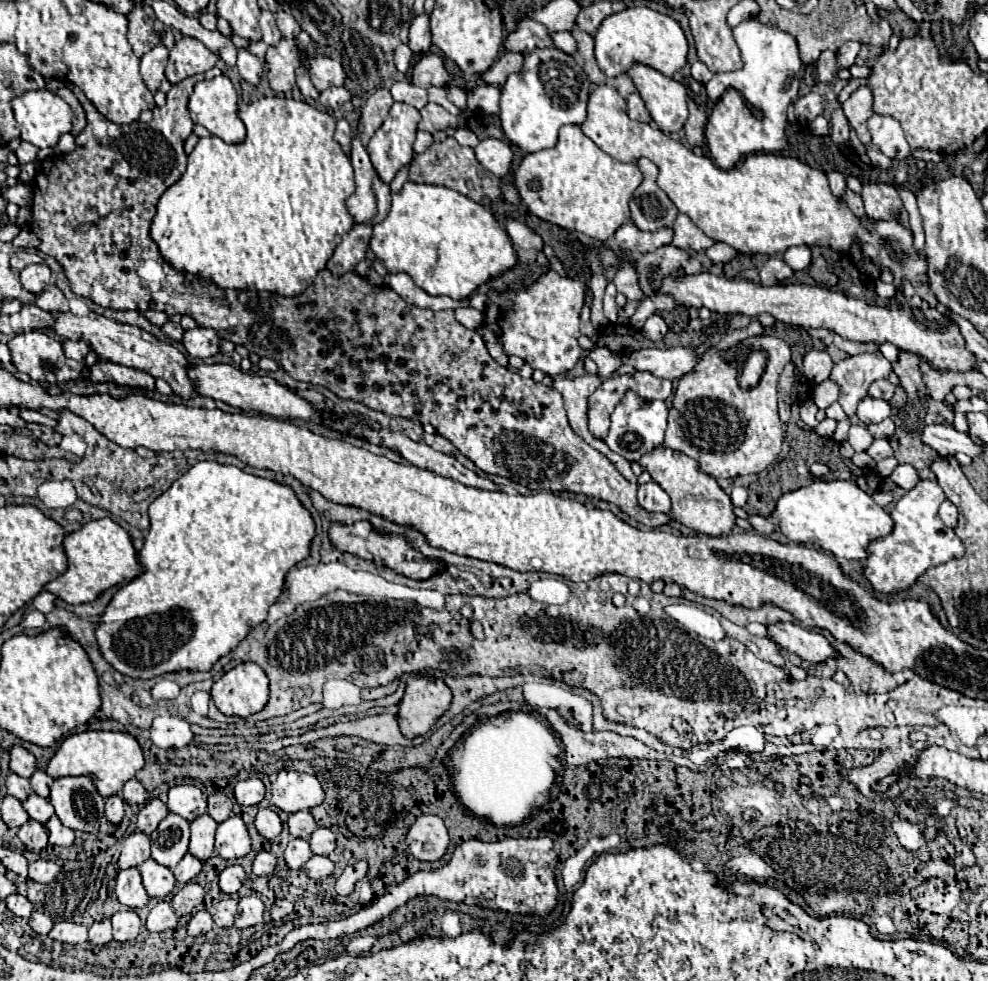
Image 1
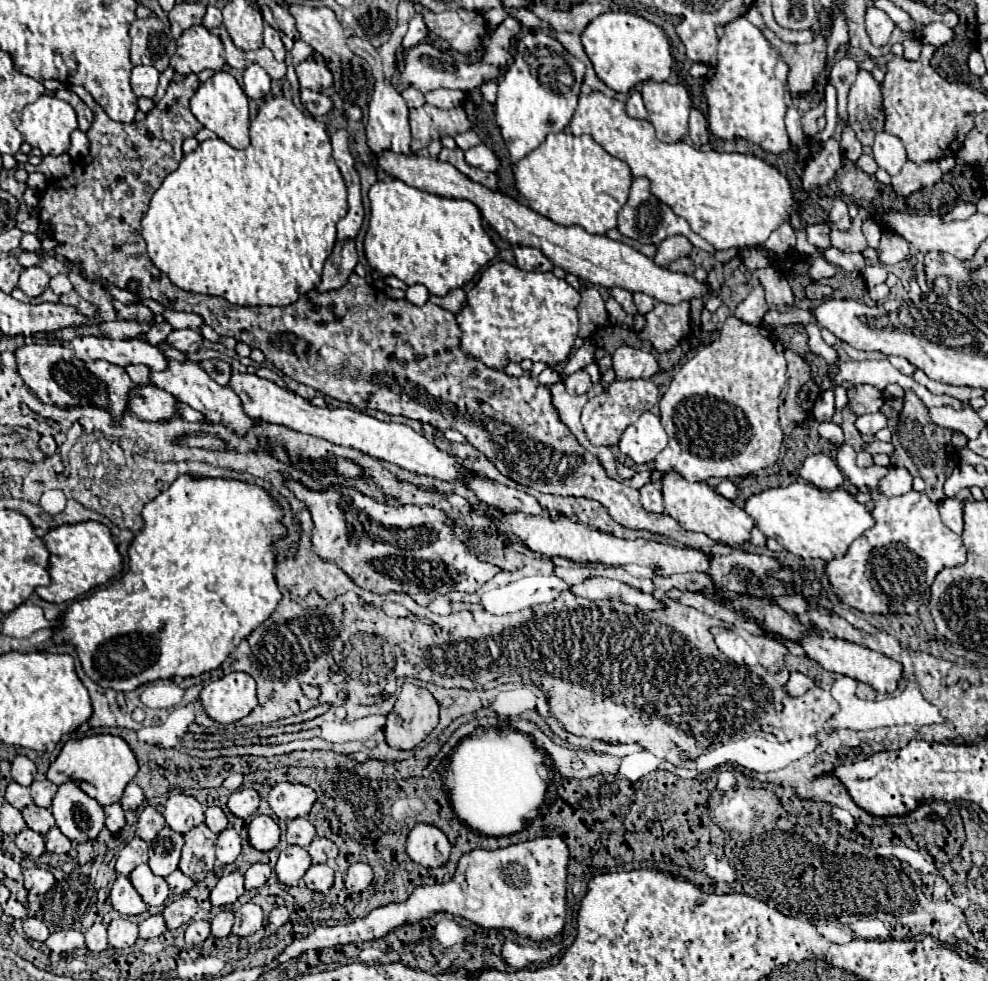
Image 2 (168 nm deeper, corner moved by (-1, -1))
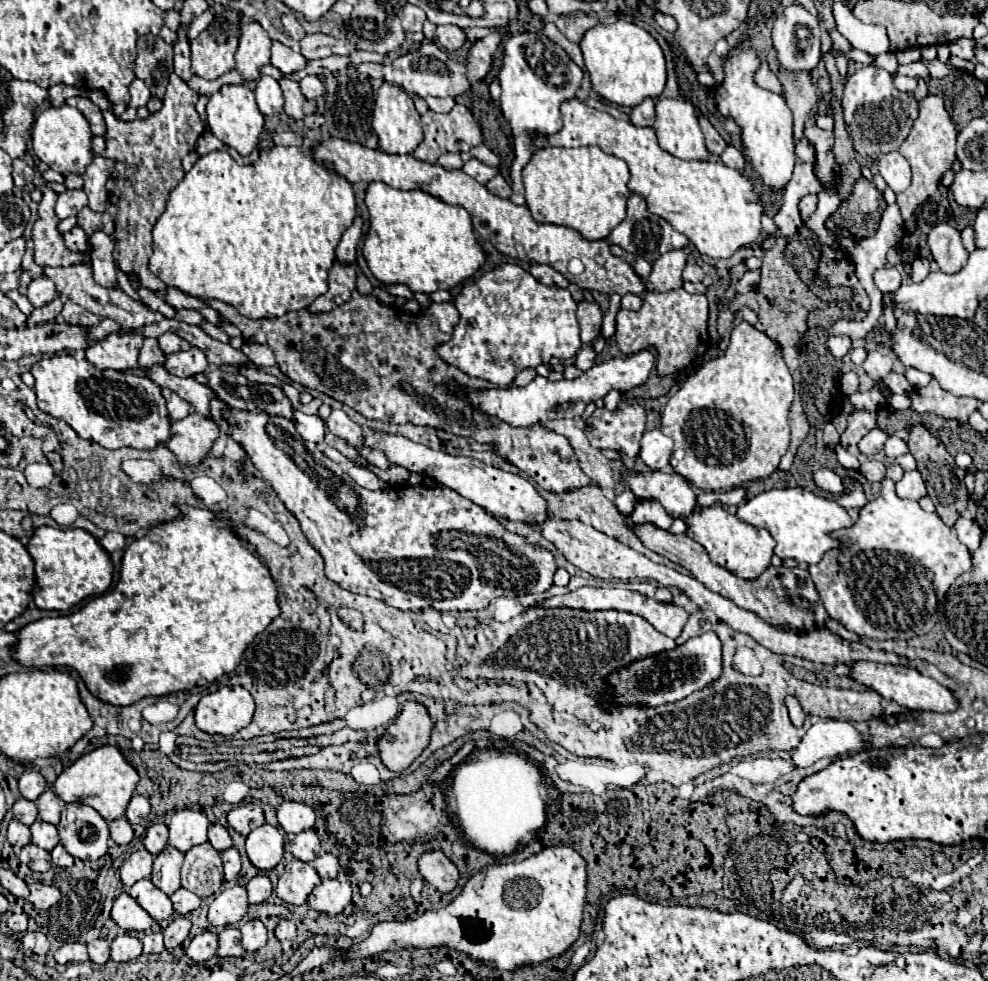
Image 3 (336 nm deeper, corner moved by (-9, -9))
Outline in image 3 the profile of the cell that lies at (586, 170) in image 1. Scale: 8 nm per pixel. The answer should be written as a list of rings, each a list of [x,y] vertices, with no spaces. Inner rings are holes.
[[[583,146],[583,148],[543,148],[535,150],[531,162],[523,168],[523,186],[527,208],[531,216],[539,224],[559,224],[577,230],[585,240],[605,240],[607,234],[625,218],[625,206],[629,198],[627,182],[631,178],[629,168],[623,160],[605,154],[599,146]]]

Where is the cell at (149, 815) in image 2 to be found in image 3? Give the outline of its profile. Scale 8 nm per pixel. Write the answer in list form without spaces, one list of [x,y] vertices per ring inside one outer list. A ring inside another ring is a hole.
[[[153,824],[147,830],[147,836],[143,838],[143,844],[153,856],[157,856],[167,846],[167,826],[165,824]]]

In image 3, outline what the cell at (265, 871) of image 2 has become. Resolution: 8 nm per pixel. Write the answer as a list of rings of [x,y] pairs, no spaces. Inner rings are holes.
[[[263,874],[255,876],[249,884],[247,884],[247,894],[249,894],[249,904],[261,904],[263,900],[267,900],[273,892],[271,880]]]

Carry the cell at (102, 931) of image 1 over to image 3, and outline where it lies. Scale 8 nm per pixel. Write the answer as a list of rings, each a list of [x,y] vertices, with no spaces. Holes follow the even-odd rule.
[[[99,938],[99,940],[93,940],[91,944],[87,944],[87,950],[89,950],[89,958],[95,962],[95,964],[105,964],[109,960],[109,942]]]

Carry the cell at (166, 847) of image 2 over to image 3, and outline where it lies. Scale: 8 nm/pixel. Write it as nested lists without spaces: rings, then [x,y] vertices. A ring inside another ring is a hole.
[[[167,846],[163,852],[155,856],[151,882],[167,896],[175,894],[181,888],[181,878],[179,878],[181,864],[183,864],[183,852],[179,852],[173,846]]]

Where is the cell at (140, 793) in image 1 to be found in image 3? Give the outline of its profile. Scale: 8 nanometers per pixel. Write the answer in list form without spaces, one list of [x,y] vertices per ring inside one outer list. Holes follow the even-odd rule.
[[[133,794],[129,806],[127,806],[127,820],[131,826],[137,826],[139,822],[143,822],[147,816],[149,816],[149,800],[145,796],[139,796],[139,794]]]

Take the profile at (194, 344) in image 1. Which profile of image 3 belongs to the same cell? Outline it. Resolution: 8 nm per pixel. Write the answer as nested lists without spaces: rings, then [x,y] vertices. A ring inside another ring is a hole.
[[[165,332],[157,338],[159,342],[159,348],[165,352],[165,354],[171,354],[171,352],[179,352],[179,350],[189,350],[191,344],[187,340],[183,340],[181,336],[173,334],[173,332]]]

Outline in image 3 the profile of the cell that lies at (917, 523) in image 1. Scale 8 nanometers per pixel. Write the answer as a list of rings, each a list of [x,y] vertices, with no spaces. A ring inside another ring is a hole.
[[[885,478],[881,484],[883,490],[879,498],[867,502],[859,510],[857,520],[847,530],[835,530],[835,534],[831,534],[831,538],[841,544],[835,550],[829,550],[821,562],[809,566],[807,572],[813,578],[827,614],[841,622],[847,630],[871,640],[893,638],[907,642],[915,636],[927,634],[935,626],[947,590],[957,580],[957,576],[971,570],[971,554],[967,546],[959,542],[955,530],[945,526],[935,512],[927,514],[919,502],[901,500],[895,494],[895,482],[889,478]]]

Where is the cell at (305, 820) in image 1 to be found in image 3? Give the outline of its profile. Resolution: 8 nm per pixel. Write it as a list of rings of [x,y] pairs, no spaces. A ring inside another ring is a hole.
[[[305,830],[291,840],[291,854],[297,860],[313,862],[319,856],[319,838],[313,830]]]

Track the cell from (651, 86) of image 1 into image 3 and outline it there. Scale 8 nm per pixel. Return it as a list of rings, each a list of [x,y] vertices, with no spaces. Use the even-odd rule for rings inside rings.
[[[683,98],[657,100],[657,118],[653,124],[659,146],[681,160],[707,160],[709,152],[701,128],[697,124],[697,112],[691,102]]]

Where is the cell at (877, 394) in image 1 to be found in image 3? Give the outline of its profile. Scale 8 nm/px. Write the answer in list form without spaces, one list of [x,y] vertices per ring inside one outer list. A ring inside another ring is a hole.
[[[855,410],[851,414],[845,414],[847,416],[847,430],[841,434],[841,446],[847,448],[847,446],[853,446],[857,444],[871,428],[875,428],[875,420],[877,420],[877,414],[875,412],[869,412],[869,410]]]

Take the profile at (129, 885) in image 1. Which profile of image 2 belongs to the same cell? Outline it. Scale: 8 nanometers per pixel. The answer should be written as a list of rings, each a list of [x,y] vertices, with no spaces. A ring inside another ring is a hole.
[[[117,876],[111,886],[109,900],[113,908],[125,916],[135,916],[147,910],[147,904],[143,902],[143,898],[139,898],[139,892],[131,886],[129,876]]]

